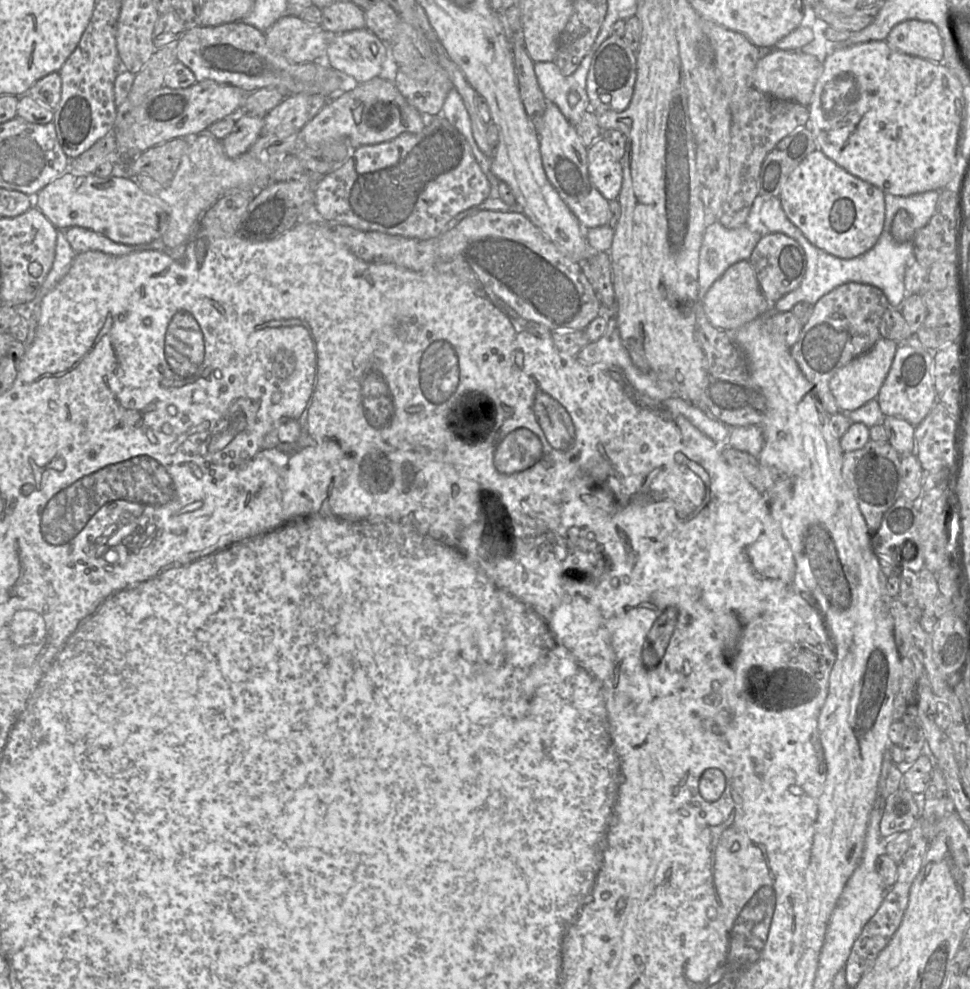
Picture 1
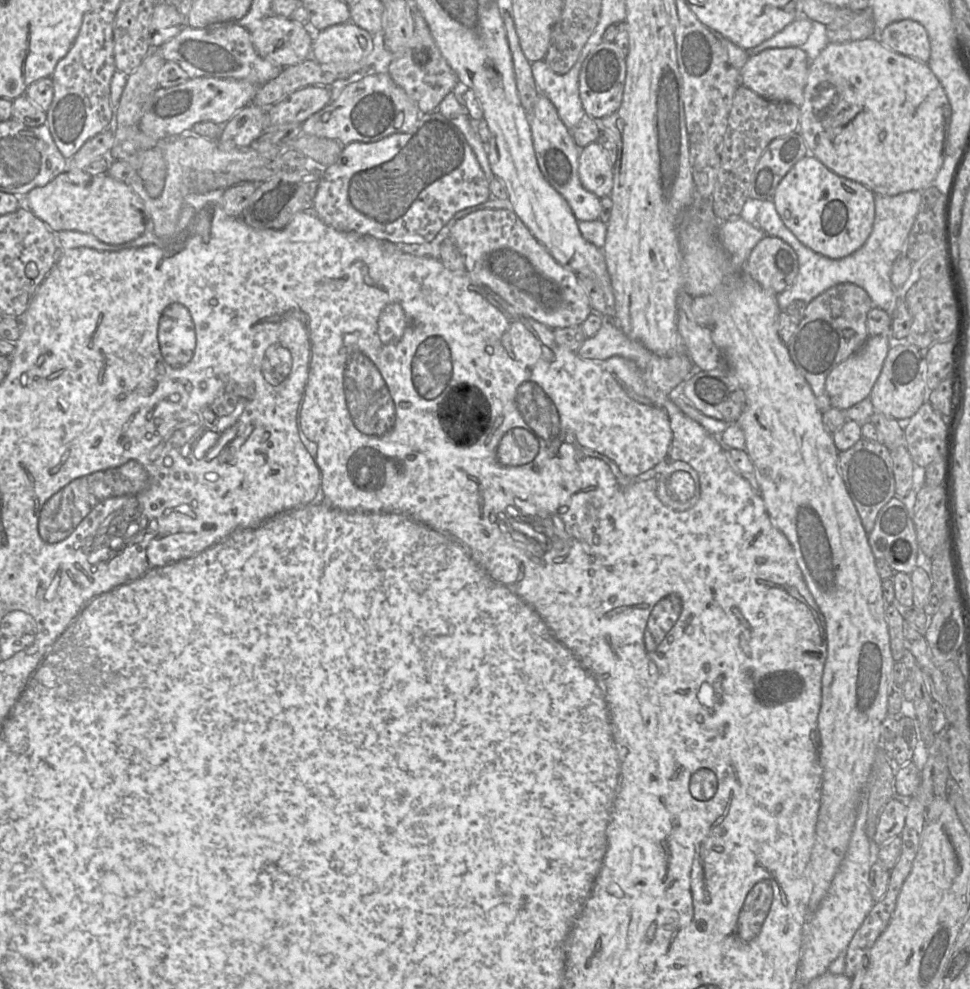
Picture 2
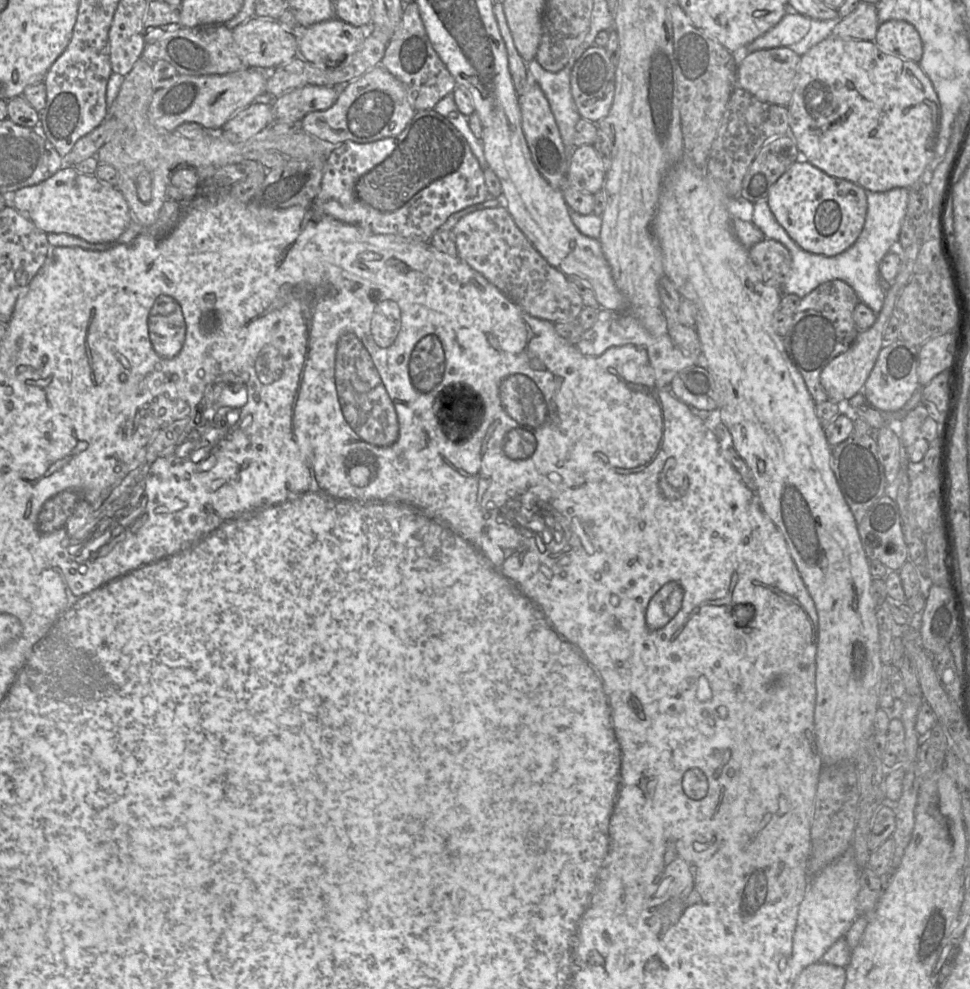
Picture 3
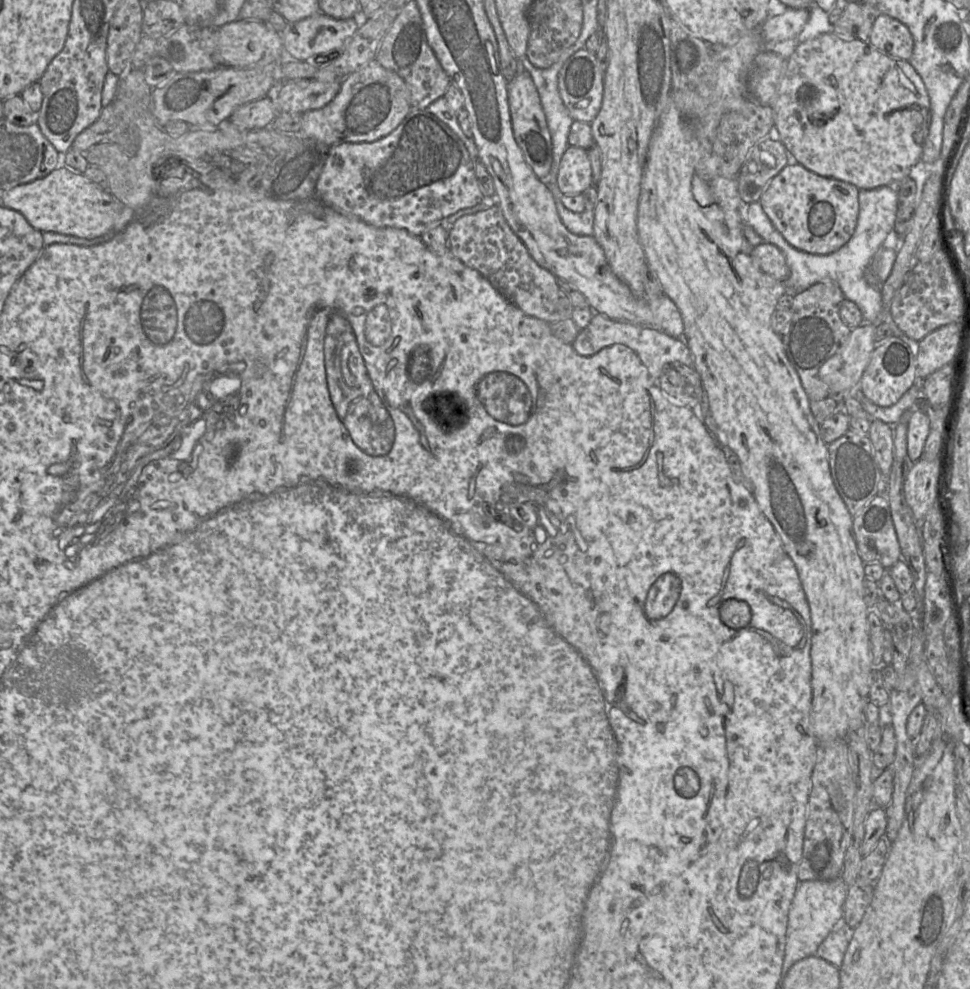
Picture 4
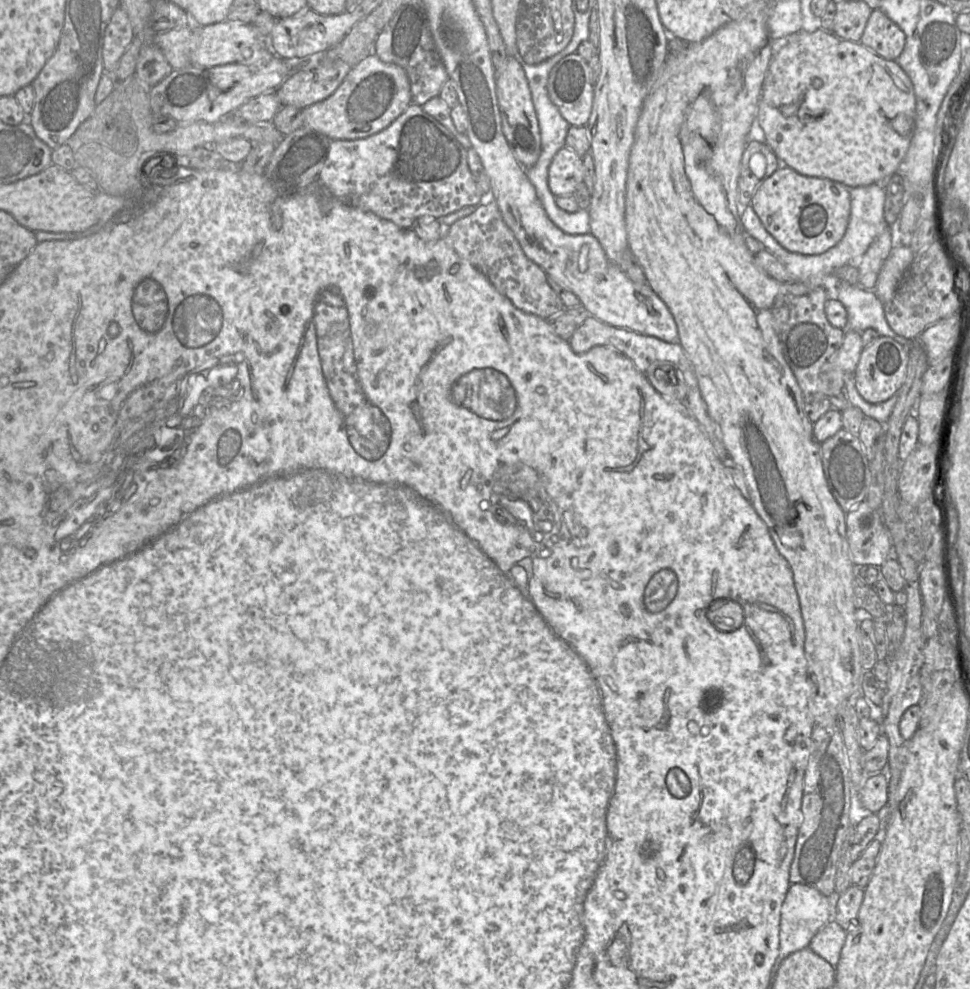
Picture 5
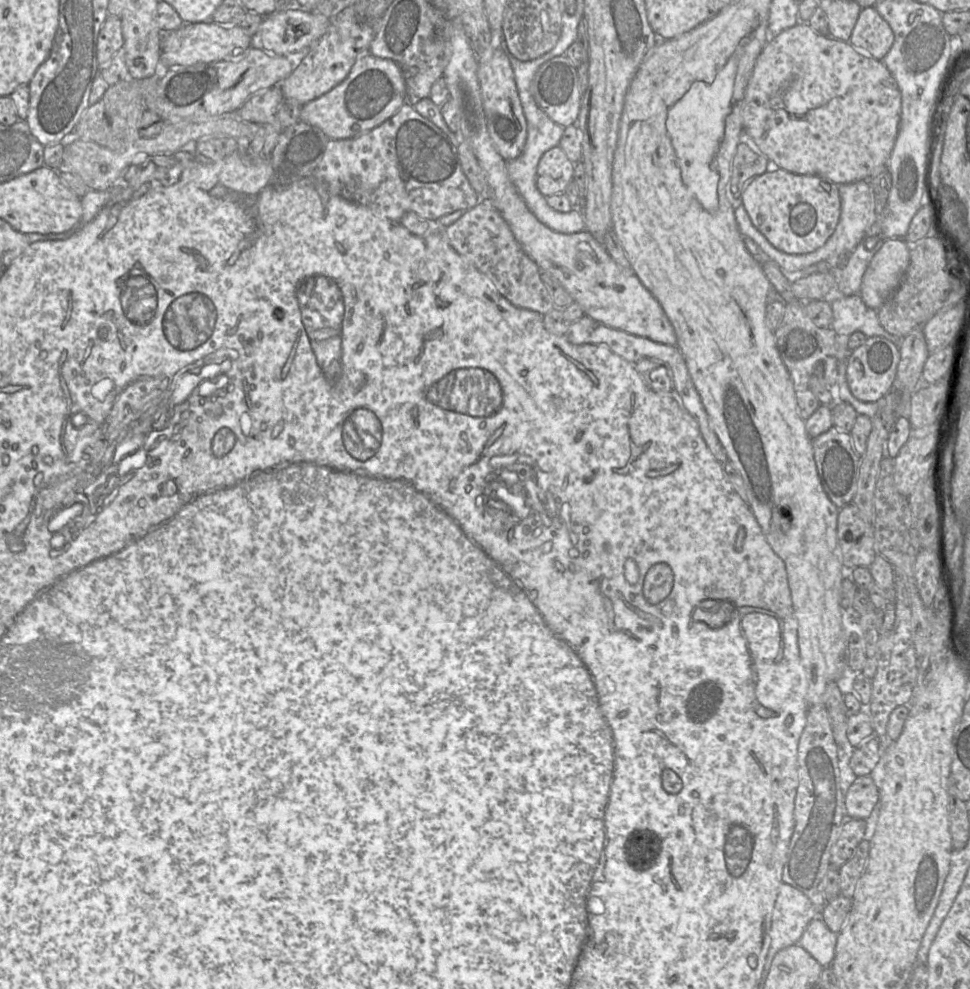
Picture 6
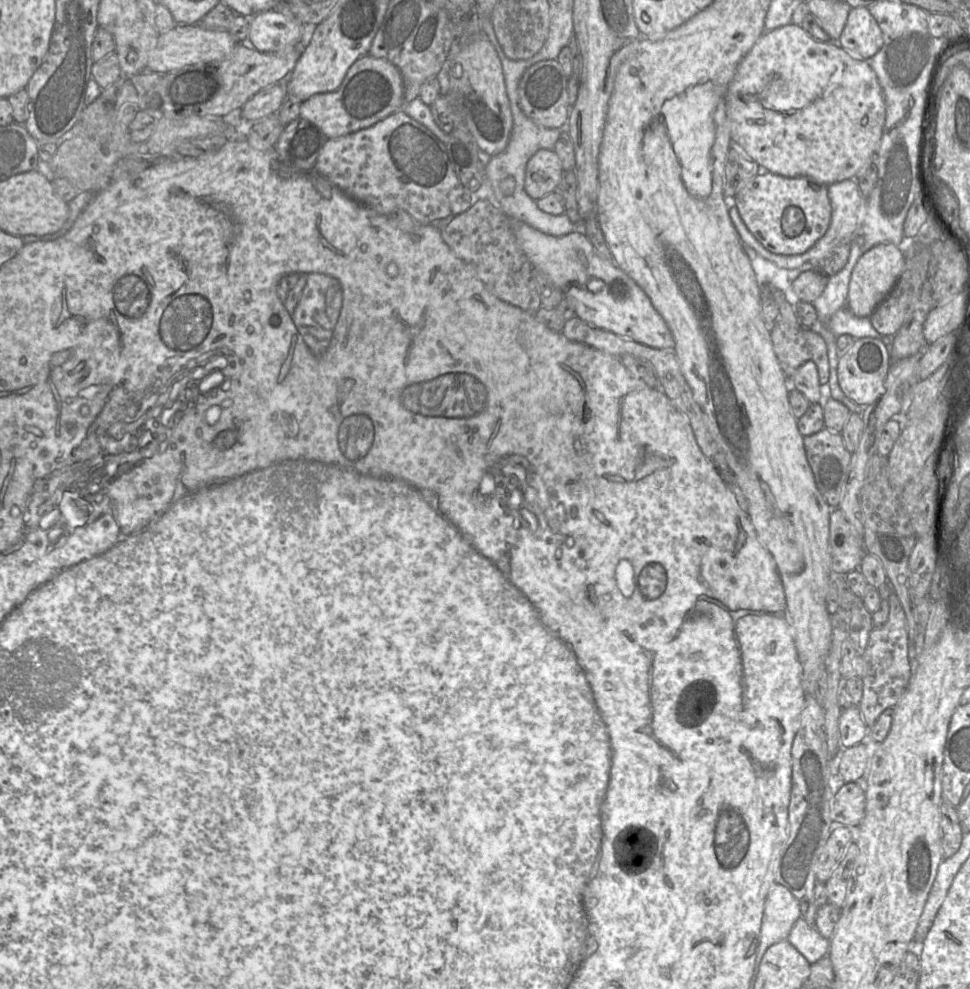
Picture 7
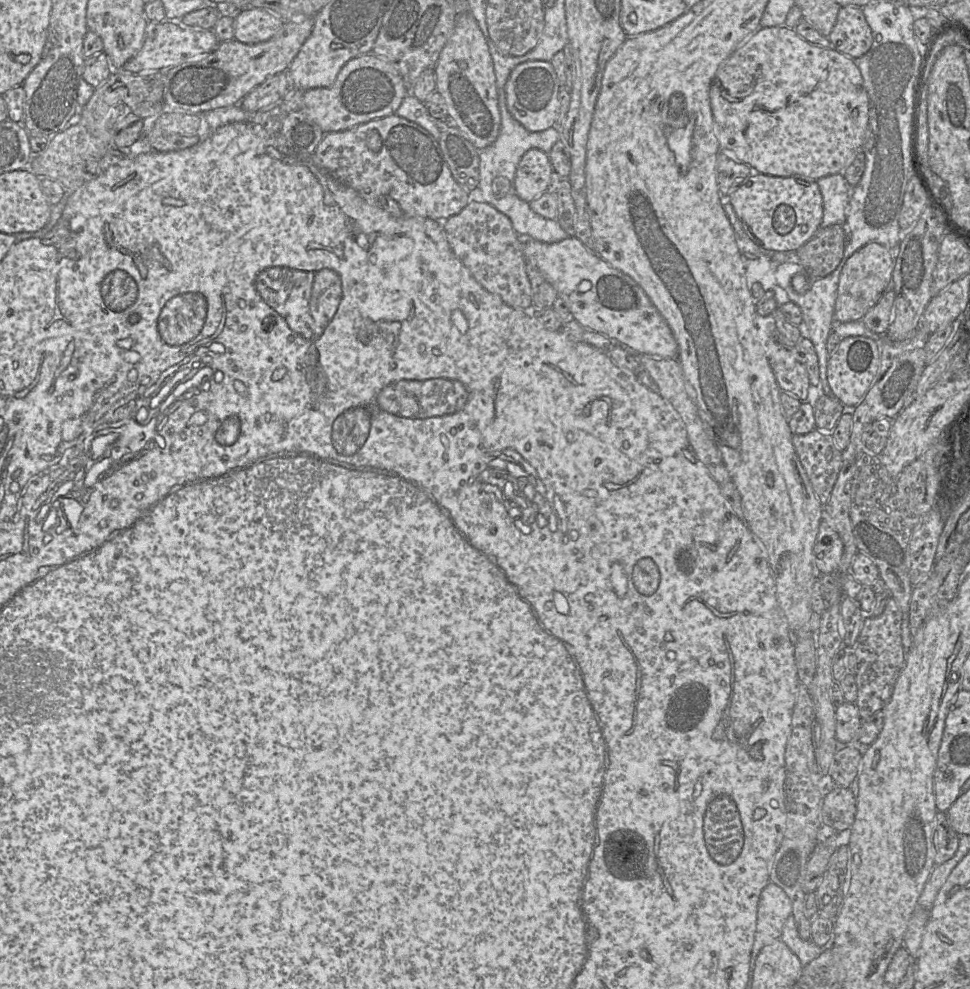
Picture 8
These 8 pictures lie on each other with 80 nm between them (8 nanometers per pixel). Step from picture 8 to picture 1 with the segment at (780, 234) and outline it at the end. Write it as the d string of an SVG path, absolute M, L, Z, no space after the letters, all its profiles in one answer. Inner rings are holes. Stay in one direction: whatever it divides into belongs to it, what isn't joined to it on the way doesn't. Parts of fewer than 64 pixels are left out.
M816 149L793 169L778 197L788 219L814 246L851 259L870 250L879 239L885 220L884 196L878 187L850 174Z

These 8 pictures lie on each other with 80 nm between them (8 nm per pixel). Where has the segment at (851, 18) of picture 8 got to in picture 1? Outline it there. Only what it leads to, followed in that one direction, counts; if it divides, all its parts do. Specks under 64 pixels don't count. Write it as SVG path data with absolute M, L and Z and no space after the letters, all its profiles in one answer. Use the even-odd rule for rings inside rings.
M906 20L898 23L885 41L899 53L941 64L943 42L938 28L931 22Z

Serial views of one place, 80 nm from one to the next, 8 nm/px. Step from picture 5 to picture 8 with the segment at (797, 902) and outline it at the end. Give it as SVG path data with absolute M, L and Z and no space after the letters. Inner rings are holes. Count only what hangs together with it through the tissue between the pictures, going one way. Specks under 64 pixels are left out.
M773 882L762 889L756 911L756 925L752 946L753 956L768 944L780 939L792 903L785 891Z

